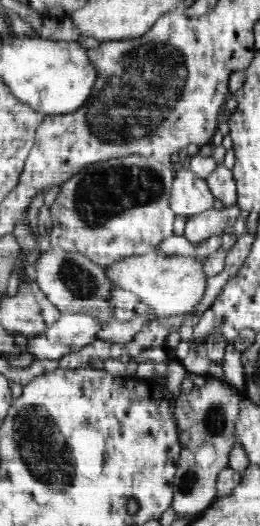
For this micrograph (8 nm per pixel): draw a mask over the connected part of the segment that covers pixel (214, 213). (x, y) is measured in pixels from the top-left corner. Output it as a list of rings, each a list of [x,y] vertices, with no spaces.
[[[224,207],[221,210],[210,208],[198,215],[188,216],[185,222],[184,235],[192,243],[202,243],[212,235],[221,235],[226,226],[230,226],[228,217],[238,217],[240,208]]]

